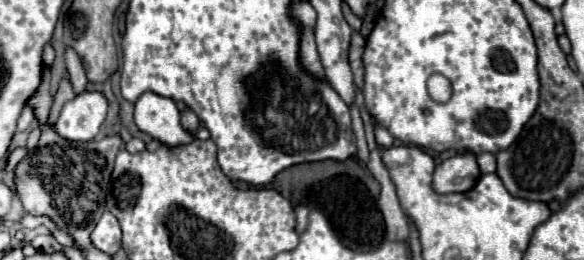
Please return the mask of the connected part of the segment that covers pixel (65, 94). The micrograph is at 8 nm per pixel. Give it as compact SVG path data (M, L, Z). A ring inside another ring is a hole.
M62 77L60 85L58 85L58 91L56 91L56 95L54 95L53 105L51 108L52 124L55 124L57 121L60 111L62 111L62 107L64 107L64 103L74 99L75 96L76 94L74 93L72 87L70 87L68 79L66 79L66 77Z

